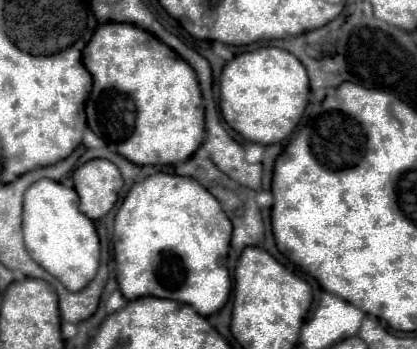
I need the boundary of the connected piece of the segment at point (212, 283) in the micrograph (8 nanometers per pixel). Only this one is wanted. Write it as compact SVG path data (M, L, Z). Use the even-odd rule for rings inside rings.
M157 172L143 182L133 184L115 216L115 260L119 290L127 300L139 296L169 298L193 306L199 314L209 316L221 310L232 292L232 279L227 270L227 250L231 240L231 222L225 216L217 198L207 192L197 180Z

